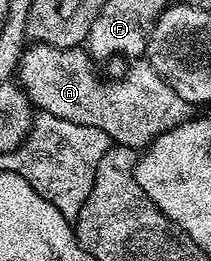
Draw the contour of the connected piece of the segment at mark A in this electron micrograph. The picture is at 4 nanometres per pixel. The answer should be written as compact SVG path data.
M31 43L19 58L17 82L31 101L32 108L53 113L77 125L101 129L112 144L132 149L146 149L161 133L192 118L192 104L187 103L146 61L135 61L120 83L102 83L95 76L96 64L86 50Z

